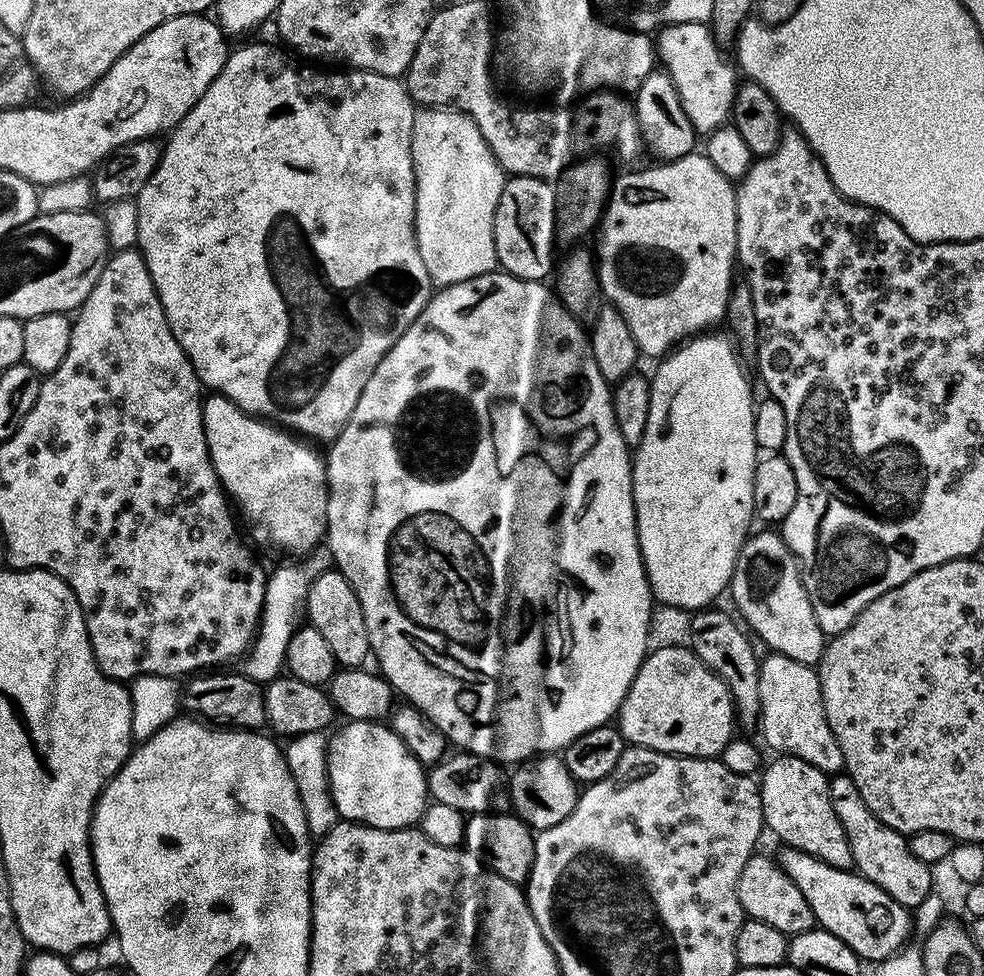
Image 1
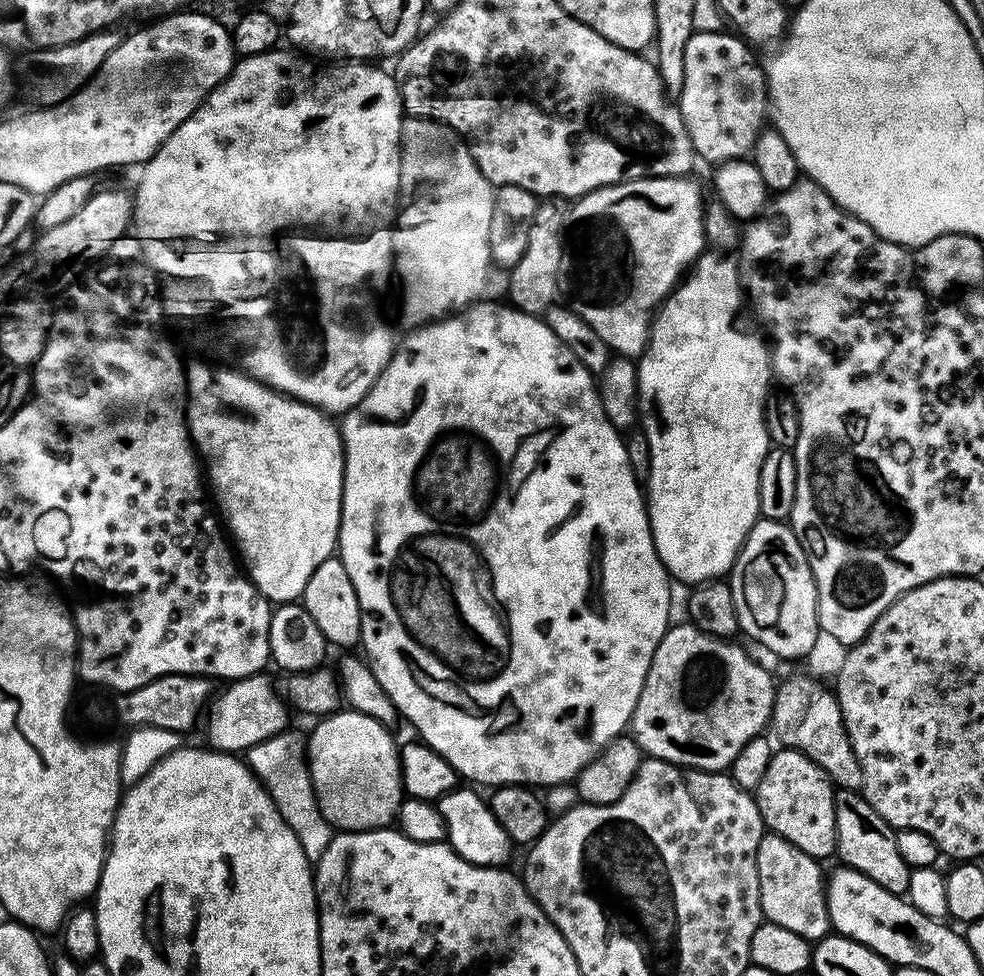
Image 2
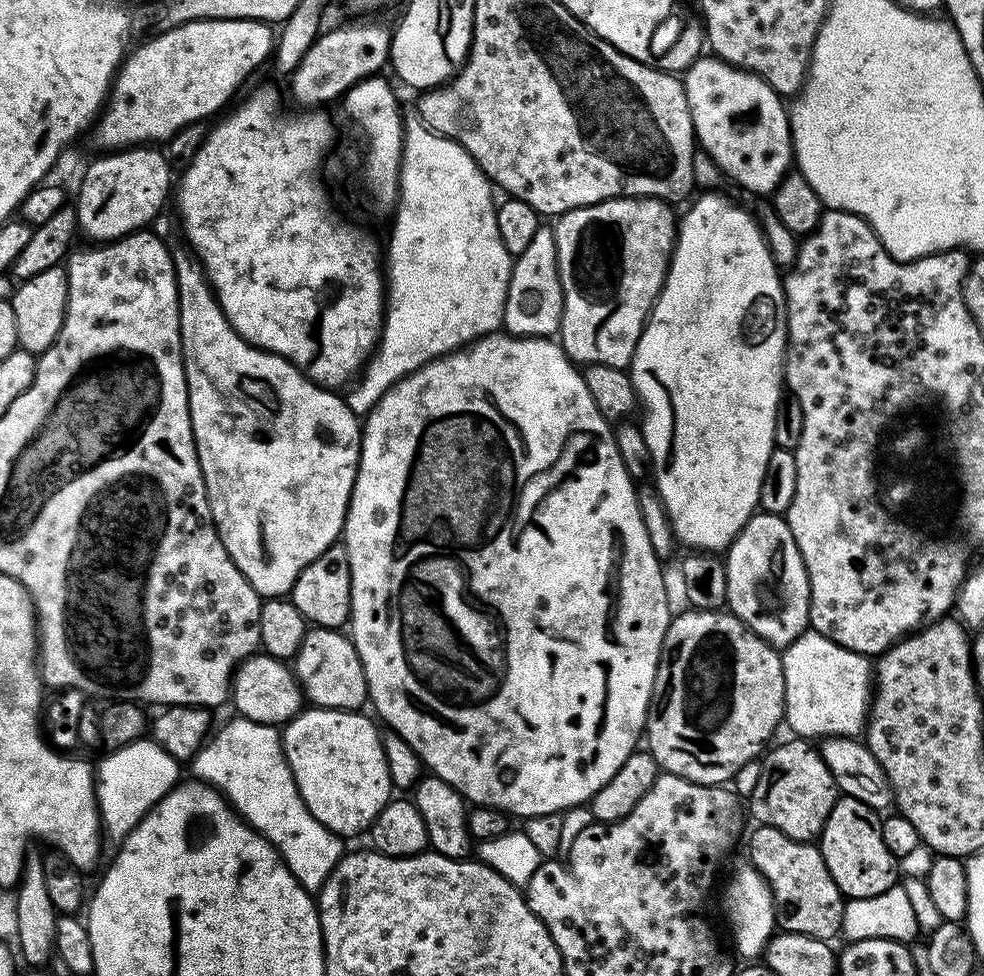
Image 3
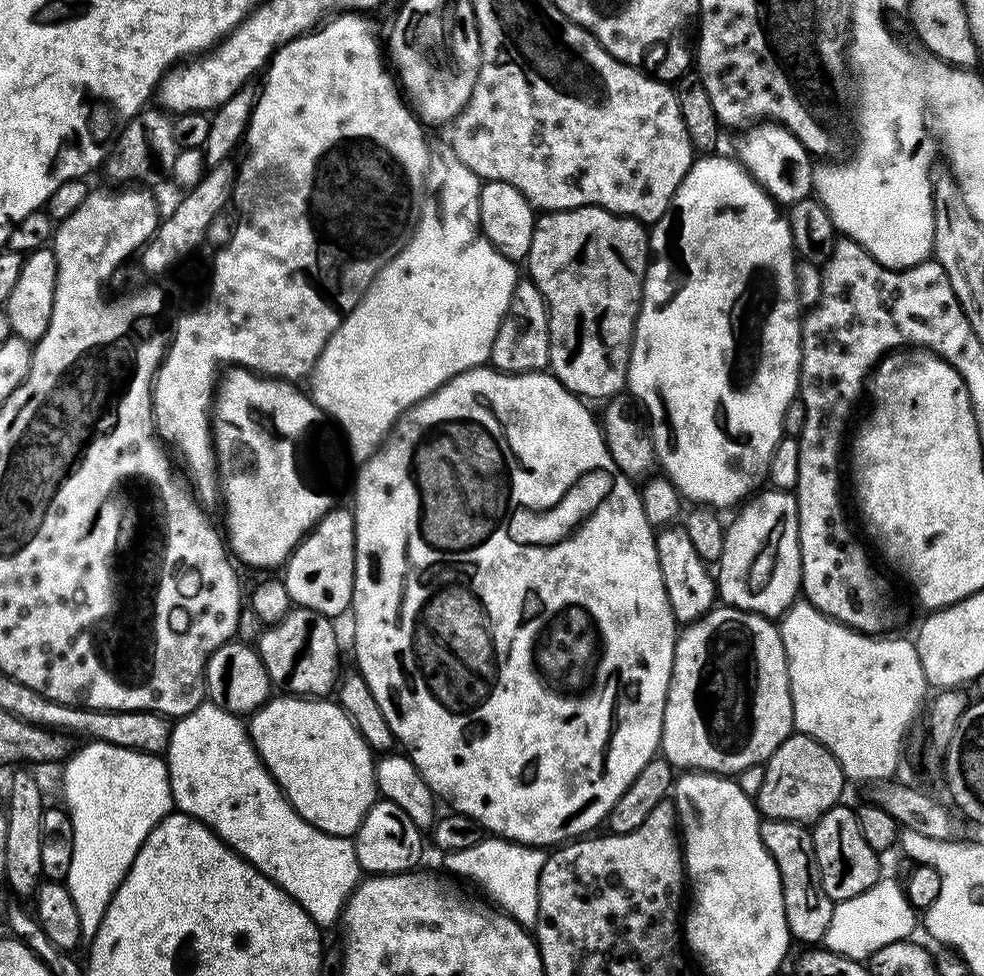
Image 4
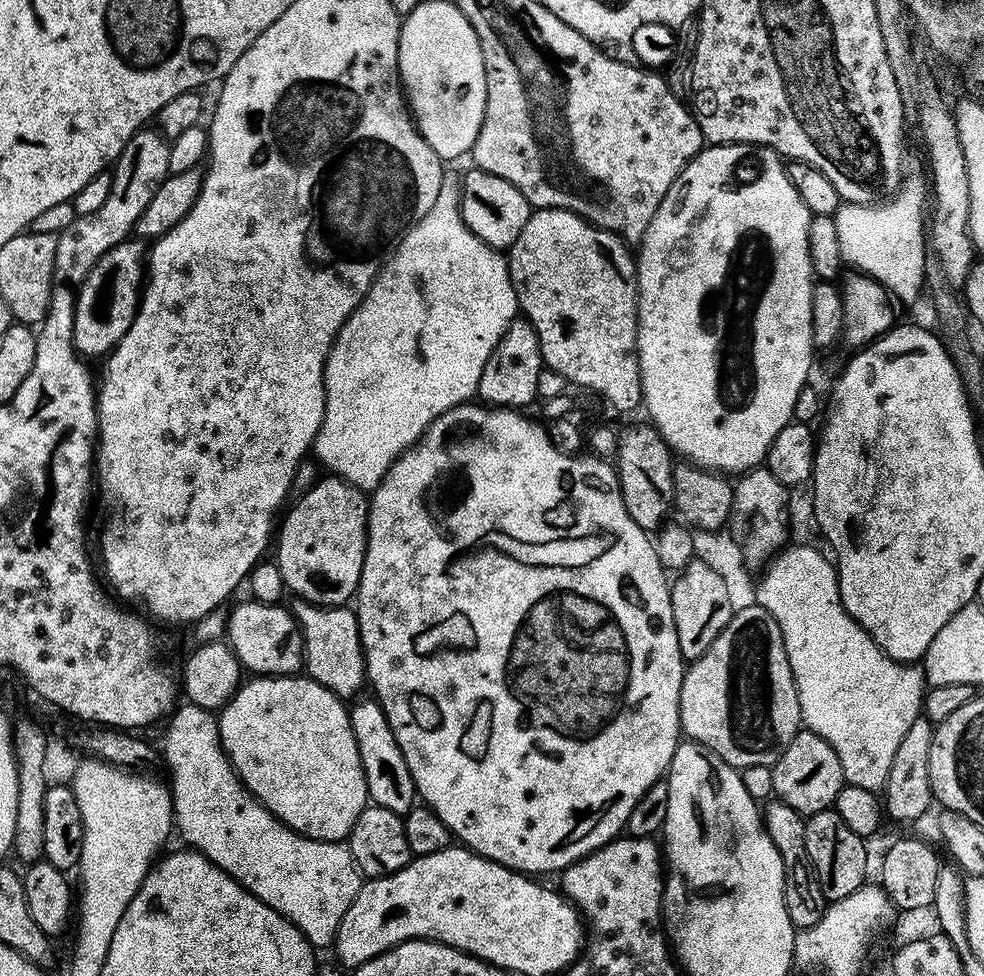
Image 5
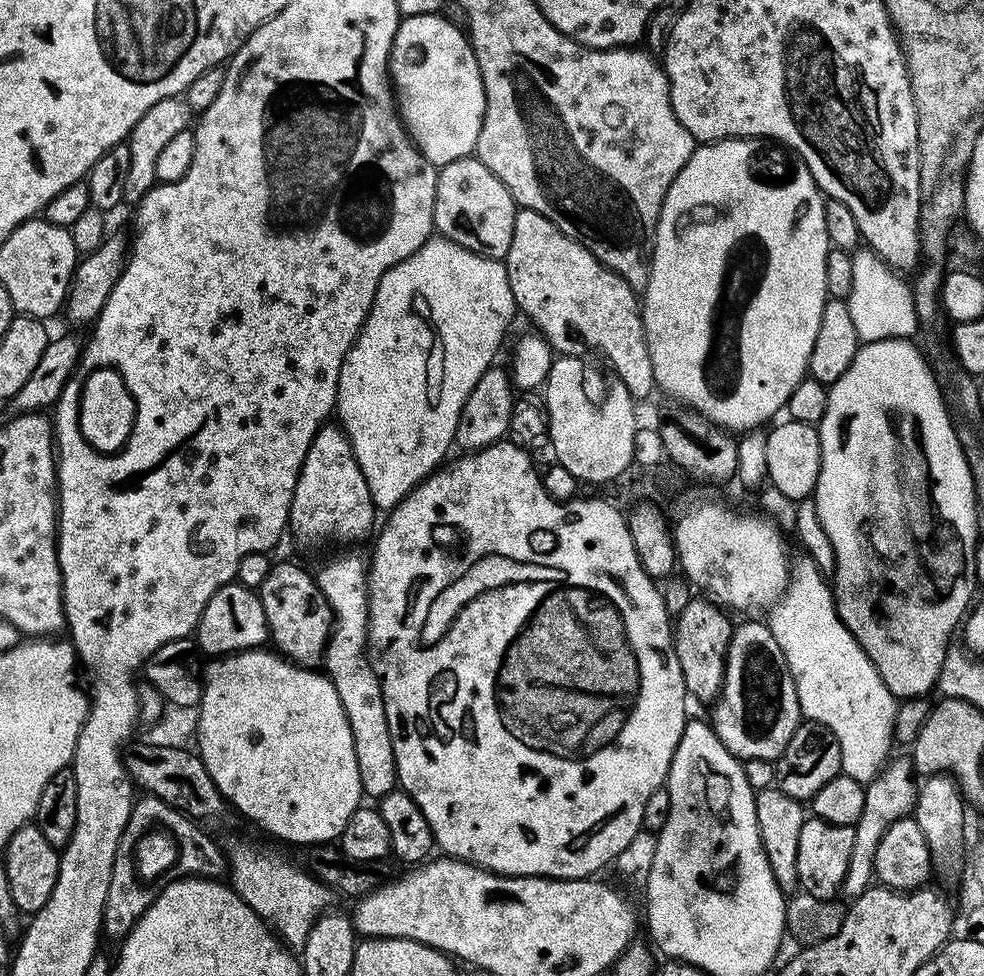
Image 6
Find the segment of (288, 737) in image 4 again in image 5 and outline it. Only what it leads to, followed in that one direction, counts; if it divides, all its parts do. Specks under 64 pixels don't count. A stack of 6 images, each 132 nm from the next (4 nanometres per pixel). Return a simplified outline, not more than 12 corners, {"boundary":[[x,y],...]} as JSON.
{"boundary":[[257,675],[219,709],[249,792],[347,841],[369,807],[345,701]]}

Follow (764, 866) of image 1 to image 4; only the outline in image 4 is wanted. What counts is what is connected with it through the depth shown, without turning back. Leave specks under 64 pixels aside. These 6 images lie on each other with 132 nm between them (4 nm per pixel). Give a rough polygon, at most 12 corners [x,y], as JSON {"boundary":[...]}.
{"boundary":[[764,818],[789,937],[819,945],[834,902],[822,890],[811,831]]}

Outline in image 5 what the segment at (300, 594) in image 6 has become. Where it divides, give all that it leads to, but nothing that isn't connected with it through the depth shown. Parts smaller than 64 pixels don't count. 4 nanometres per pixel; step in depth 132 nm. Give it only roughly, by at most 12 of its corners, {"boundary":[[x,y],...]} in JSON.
{"boundary":[[296,602],[307,675],[338,697],[366,684],[348,606]]}

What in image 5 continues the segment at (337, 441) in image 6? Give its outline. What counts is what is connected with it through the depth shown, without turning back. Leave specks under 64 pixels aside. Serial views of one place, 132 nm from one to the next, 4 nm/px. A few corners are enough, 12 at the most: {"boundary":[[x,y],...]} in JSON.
{"boundary":[[320,480],[278,528],[274,563],[301,601],[355,597],[369,497]]}

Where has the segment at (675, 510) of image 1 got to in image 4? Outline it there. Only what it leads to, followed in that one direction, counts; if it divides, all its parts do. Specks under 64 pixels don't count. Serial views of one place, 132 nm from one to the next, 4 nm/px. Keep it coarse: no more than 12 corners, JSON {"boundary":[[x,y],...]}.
{"boundary":[[701,155],[628,353],[659,467],[716,510],[798,396],[789,217]]}

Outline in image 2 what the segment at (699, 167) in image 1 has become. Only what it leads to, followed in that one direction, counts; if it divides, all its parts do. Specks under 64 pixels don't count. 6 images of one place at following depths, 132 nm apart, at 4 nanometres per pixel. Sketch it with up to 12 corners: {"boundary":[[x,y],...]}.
{"boundary":[[644,176],[571,205],[600,337],[636,358],[701,259],[706,196]]}

